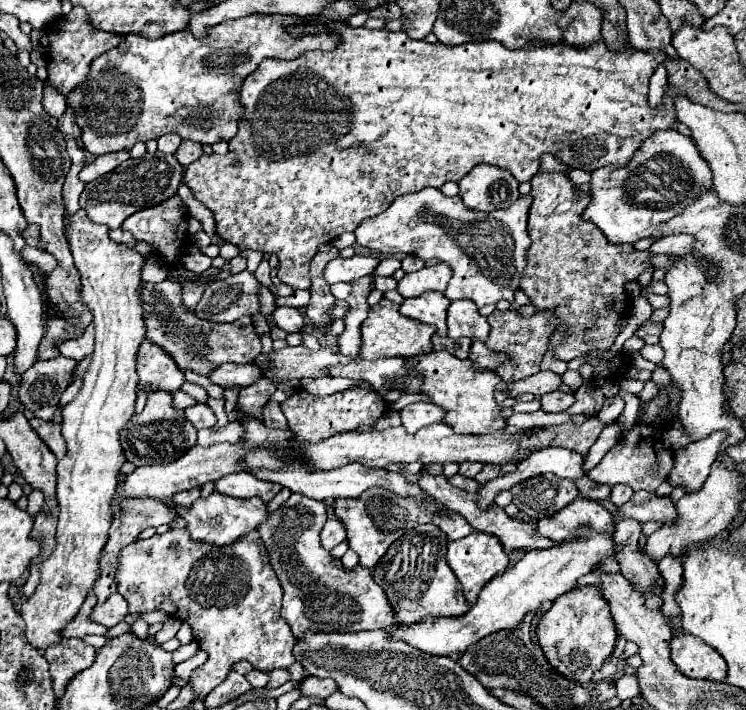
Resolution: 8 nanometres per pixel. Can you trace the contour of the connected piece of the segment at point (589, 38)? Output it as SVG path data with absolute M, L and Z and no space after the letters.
M573 1L571 7L567 9L569 15L561 19L561 27L565 29L565 43L571 47L591 47L597 41L601 41L601 23L603 15L599 7L593 7L593 3L577 3Z

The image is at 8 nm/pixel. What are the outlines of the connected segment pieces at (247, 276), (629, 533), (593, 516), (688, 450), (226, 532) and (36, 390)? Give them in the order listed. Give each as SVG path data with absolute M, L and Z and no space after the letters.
M251 271L235 273L227 279L209 283L195 311L201 319L211 319L217 323L233 323L245 315L255 315L261 311L259 303L261 283Z
M617 519L615 535L617 535L617 563L621 565L621 573L629 579L629 583L637 591L647 589L659 595L659 591L655 589L655 583L661 583L657 563L639 551L641 525L633 519L627 521Z
M577 497L573 503L553 513L551 517L539 519L535 525L543 537L551 539L553 543L561 543L573 537L575 529L583 523L589 523L597 531L613 531L611 521L613 521L611 513L599 501Z
M713 431L705 439L691 441L687 447L679 449L675 453L675 467L673 473L669 473L669 481L673 485L685 487L687 491L697 491L705 483L713 459L717 459L725 439L725 431Z
M209 495L207 499L197 499L193 503L193 507L177 507L177 513L187 521L187 531L191 533L193 541L205 541L205 543L213 543L219 547L231 545L237 539L245 537L251 531L257 531L261 523L265 523L269 519L269 511L267 511L267 503L261 497L251 497L251 499L235 499L229 495Z
M59 355L55 359L37 361L33 369L25 371L19 387L19 399L25 409L35 411L43 405L57 405L73 377L75 365L73 359Z

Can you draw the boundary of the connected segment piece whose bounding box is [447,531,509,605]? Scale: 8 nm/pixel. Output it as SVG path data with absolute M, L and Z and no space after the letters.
M473 531L471 535L449 543L447 563L449 563L449 567L453 569L453 573L457 575L457 579L461 581L461 585L463 585L463 595L465 595L467 603L473 605L475 599L477 599L477 595L479 595L479 591L483 589L483 585L485 585L487 581L491 581L495 575L499 575L499 573L503 573L503 571L507 569L509 557L507 557L507 553L505 553L501 541L499 541L495 535Z

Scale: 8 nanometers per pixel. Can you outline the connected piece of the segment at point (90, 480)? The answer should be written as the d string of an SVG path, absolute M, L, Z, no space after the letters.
M77 211L67 219L65 235L75 267L81 273L81 299L93 309L95 349L79 395L63 409L61 427L67 453L57 465L57 547L53 555L39 565L41 581L37 591L19 611L25 621L27 643L41 651L61 643L61 631L73 621L101 575L99 559L113 519L113 515L109 515L109 499L121 477L121 467L127 461L121 447L121 429L135 411L135 387L139 383L135 357L137 347L145 339L143 307L139 301L143 255L113 243L109 239L109 229L93 223L85 211Z

